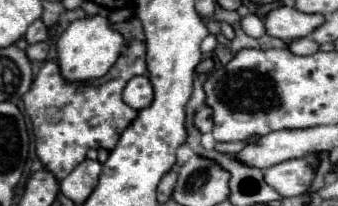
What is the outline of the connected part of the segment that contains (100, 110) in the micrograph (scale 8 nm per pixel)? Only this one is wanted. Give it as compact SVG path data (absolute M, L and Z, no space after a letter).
M140 40L130 42L106 76L90 82L68 82L62 78L58 62L44 62L30 90L22 98L26 114L32 120L36 154L44 168L62 180L74 170L74 166L78 166L78 162L86 160L88 148L114 150L120 134L138 116L134 108L124 104L122 90L130 78L146 72L146 44Z

